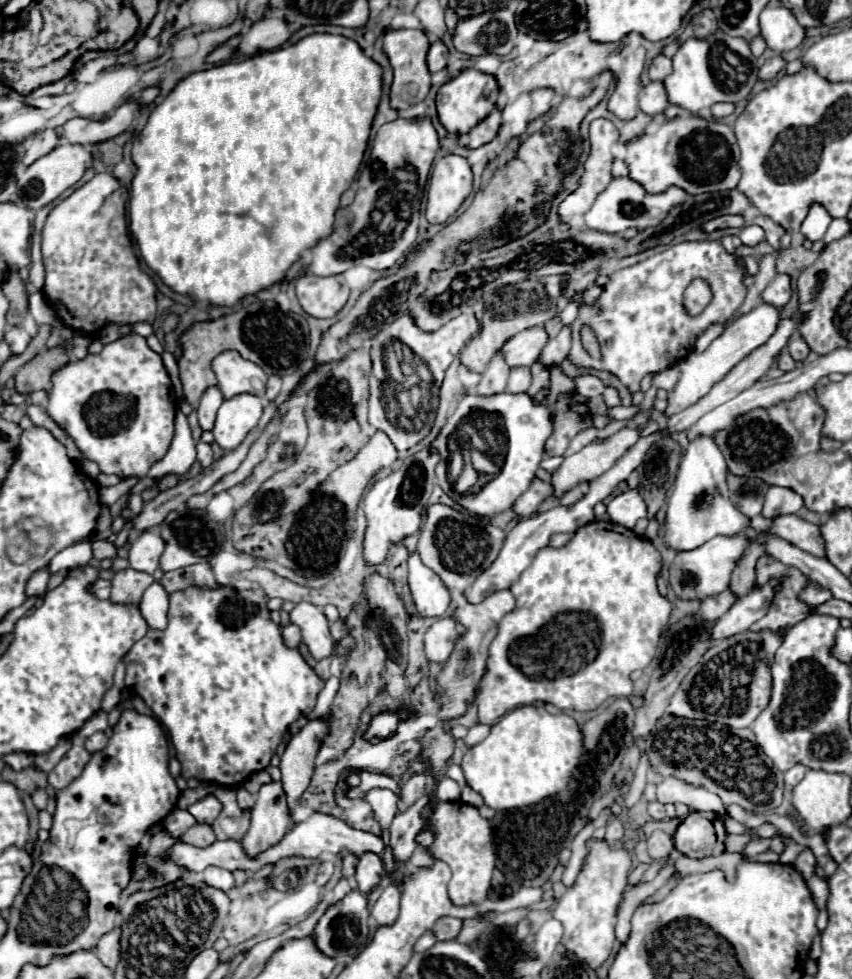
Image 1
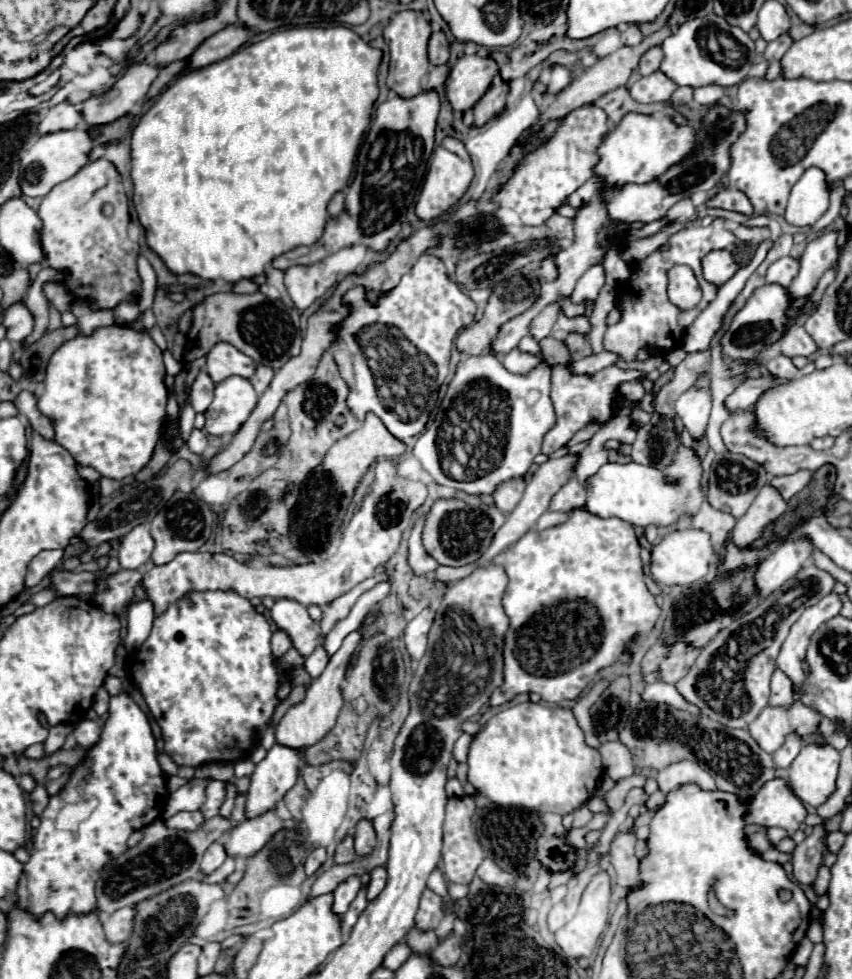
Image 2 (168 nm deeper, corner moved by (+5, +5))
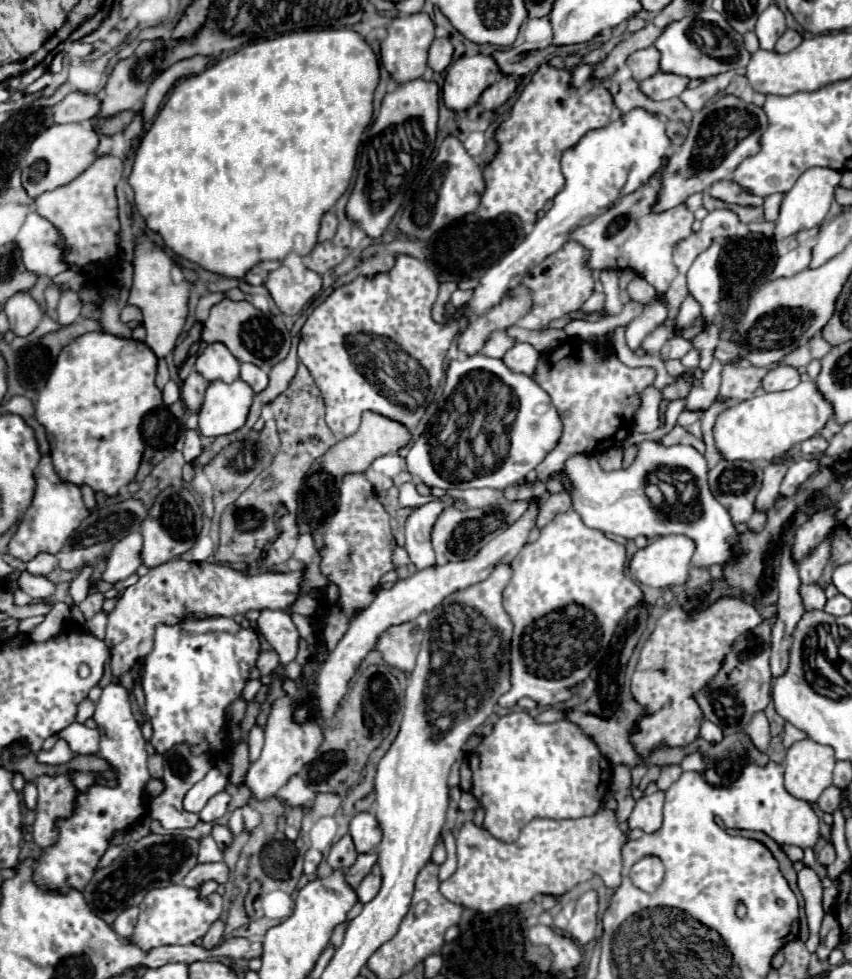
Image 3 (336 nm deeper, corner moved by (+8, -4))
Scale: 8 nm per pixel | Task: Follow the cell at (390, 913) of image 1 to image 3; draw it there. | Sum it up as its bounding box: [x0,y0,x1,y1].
[356,864,382,904]

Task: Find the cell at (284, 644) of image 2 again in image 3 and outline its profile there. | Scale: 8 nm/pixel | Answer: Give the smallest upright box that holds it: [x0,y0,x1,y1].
[256,650,278,676]

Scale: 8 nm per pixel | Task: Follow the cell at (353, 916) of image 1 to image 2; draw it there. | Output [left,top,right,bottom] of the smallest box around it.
[333,877,361,917]

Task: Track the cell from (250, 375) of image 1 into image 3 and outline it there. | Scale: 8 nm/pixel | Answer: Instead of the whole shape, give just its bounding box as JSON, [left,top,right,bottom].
[196,344,240,382]

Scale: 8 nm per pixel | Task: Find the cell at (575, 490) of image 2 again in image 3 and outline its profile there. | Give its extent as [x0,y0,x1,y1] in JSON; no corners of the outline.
[536,492,572,528]

